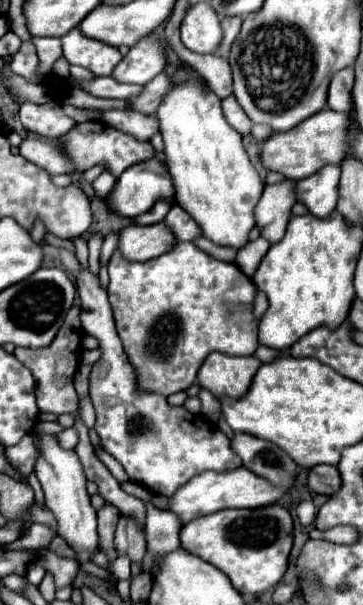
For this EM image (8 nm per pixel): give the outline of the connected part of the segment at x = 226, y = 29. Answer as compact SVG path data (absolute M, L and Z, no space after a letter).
M226 18L226 20L222 20L224 38L222 38L222 48L218 48L218 52L216 52L218 56L222 56L222 58L228 56L232 42L240 34L240 26L242 26L242 18Z

